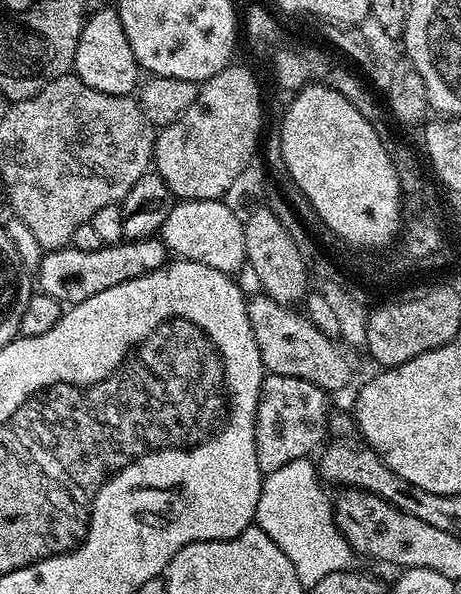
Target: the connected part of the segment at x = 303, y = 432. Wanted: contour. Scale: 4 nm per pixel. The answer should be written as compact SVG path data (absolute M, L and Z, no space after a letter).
M274 373L266 376L255 415L255 447L262 474L279 471L279 467L287 467L287 463L300 457L309 457L312 449L326 440L331 416L329 401L330 394L307 379Z

